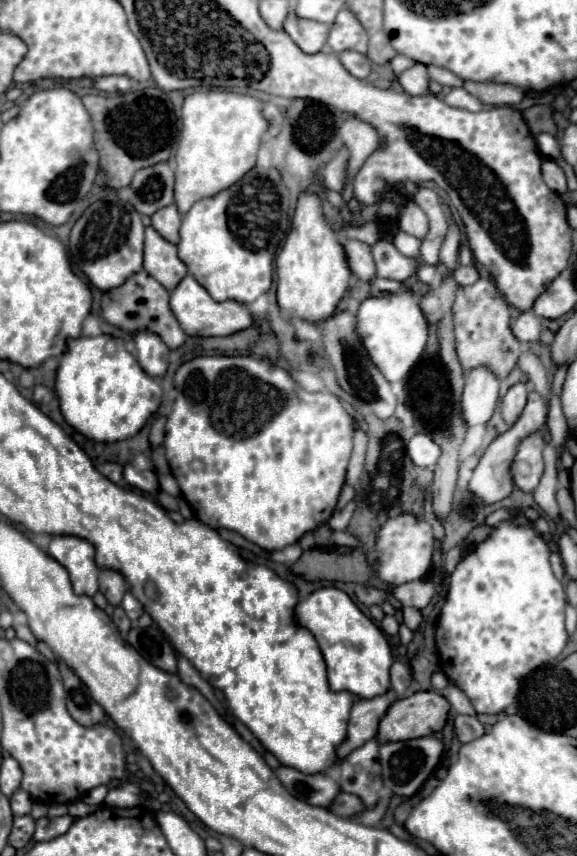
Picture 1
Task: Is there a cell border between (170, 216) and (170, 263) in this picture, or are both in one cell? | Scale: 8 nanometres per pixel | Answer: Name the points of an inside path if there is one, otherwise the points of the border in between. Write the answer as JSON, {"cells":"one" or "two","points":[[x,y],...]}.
{"cells":"two","points":[[149,223],[162,238],[177,245]]}

